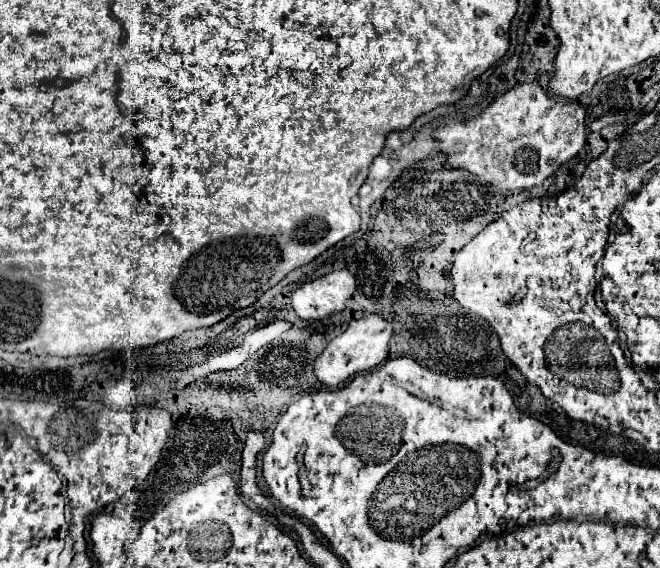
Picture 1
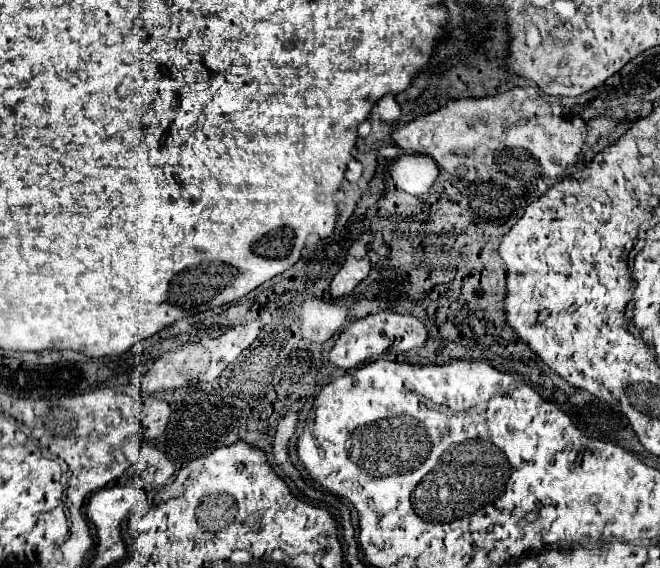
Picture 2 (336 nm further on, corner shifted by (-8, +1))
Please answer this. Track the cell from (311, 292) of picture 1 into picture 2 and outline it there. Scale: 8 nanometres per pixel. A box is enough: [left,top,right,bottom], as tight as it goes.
[331,243,369,297]

